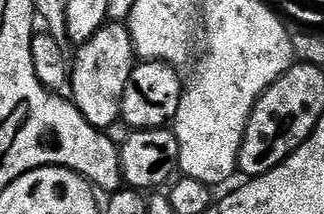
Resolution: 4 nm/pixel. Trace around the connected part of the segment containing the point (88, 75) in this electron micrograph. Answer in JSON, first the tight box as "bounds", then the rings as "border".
{"bounds":[69,22,136,129],"border":[[[107,22],[106,26],[98,30],[96,37],[81,44],[72,55],[69,94],[72,96],[74,106],[80,109],[83,117],[99,129],[106,129],[113,122],[121,120],[124,89],[136,66],[130,28],[125,22],[114,22]]]}

